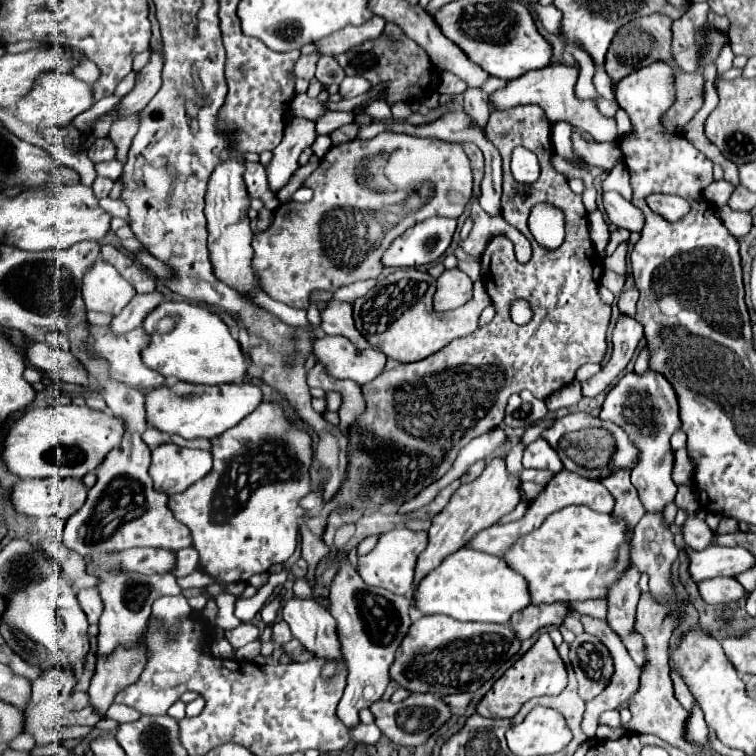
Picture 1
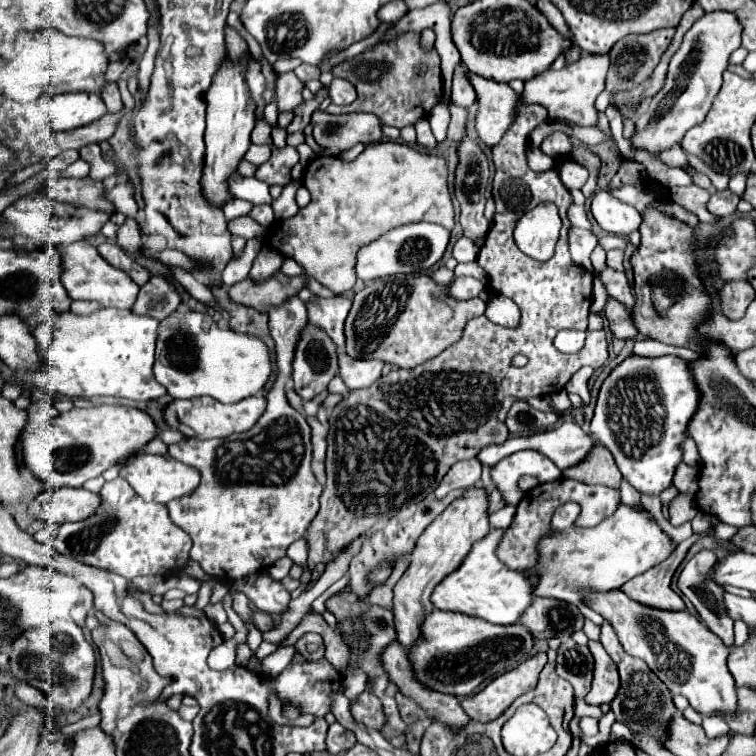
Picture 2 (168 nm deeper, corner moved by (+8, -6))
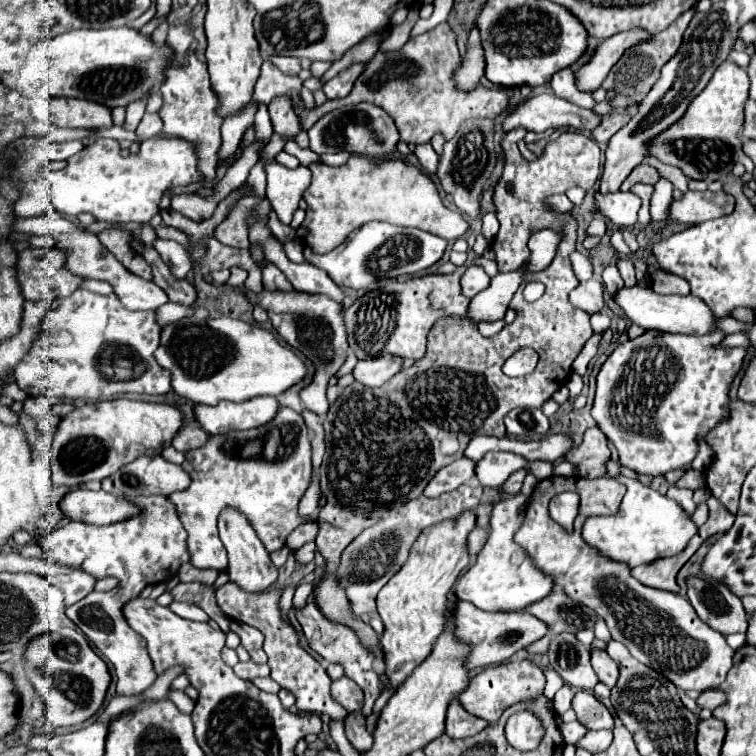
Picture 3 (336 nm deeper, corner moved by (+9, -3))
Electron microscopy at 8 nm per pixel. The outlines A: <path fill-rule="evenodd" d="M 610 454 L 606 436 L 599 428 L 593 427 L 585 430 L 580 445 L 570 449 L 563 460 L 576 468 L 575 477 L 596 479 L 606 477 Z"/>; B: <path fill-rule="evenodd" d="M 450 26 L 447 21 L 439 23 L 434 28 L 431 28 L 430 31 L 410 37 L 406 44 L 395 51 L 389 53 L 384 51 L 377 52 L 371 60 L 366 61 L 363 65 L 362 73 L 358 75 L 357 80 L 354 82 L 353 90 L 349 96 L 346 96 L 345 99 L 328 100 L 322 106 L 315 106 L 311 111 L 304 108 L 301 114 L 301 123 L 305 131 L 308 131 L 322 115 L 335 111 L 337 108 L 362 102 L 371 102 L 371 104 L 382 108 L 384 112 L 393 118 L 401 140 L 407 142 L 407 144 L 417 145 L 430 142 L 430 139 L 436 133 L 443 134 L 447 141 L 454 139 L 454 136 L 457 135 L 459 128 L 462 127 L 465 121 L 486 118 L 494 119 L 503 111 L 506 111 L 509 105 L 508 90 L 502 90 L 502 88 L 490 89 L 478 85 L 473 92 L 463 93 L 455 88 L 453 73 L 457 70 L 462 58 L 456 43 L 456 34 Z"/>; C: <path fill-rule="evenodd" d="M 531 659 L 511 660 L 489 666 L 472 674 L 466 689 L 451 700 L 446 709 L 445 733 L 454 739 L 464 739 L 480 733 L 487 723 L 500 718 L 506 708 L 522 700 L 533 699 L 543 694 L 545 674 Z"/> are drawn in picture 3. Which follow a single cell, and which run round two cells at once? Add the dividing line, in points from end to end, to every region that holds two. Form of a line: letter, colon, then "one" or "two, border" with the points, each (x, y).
A: one
B: one
C: two, border (457, 697), (457, 700), (467, 711), (487, 722)

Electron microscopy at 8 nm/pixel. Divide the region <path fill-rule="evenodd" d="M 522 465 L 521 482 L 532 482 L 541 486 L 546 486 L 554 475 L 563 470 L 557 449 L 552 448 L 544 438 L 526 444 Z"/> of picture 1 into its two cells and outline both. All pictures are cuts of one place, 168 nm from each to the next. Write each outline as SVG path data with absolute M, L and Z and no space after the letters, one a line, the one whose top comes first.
M539 438L526 444L522 456L523 468L546 469L556 474L563 470L562 461L556 448L552 448L546 439Z
M523 468L521 470L520 479L521 482L532 482L546 486L554 475L556 475L556 473L551 470Z

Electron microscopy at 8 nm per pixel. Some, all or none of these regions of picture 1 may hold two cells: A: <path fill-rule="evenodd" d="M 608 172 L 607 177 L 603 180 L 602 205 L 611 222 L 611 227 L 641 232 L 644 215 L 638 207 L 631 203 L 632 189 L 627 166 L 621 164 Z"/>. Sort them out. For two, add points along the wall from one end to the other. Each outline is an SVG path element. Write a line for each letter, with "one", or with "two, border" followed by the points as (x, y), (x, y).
A: two, border (603, 192), (614, 190), (629, 200)

